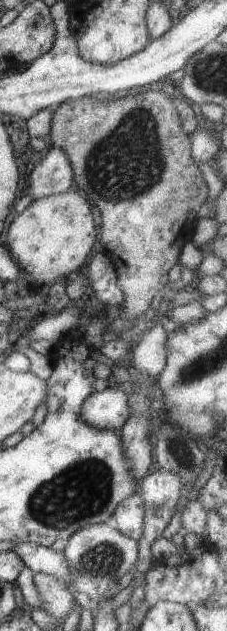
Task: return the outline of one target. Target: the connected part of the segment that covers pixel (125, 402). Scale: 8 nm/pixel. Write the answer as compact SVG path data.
M107 388L90 394L82 404L80 416L94 428L119 431L132 414L131 396L118 388Z

